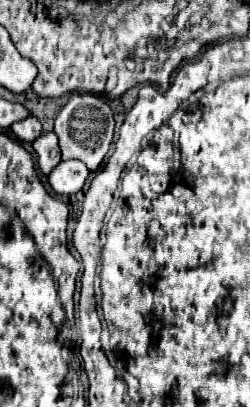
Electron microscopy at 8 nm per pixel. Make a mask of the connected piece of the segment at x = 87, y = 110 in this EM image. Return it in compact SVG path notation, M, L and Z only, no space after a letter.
M76 92L70 96L66 106L56 116L54 132L60 140L62 160L76 158L76 160L84 162L90 172L96 172L100 168L104 156L108 154L110 144L112 144L112 134L114 134L112 110L102 96L90 94L90 92Z

